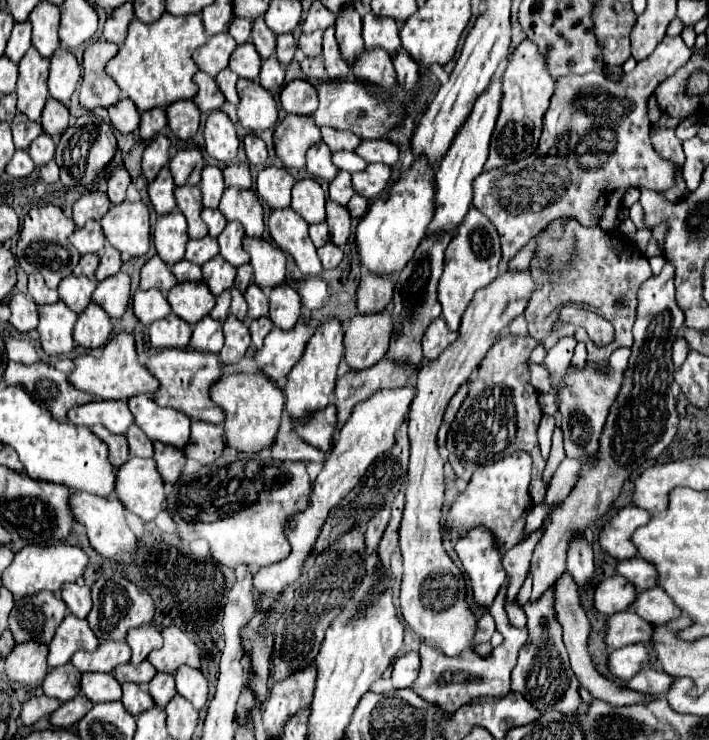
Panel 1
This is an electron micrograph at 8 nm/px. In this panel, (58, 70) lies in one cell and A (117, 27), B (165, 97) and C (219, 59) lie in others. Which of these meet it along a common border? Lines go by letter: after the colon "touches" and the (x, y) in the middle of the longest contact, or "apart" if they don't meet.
A: apart
B: apart
C: apart

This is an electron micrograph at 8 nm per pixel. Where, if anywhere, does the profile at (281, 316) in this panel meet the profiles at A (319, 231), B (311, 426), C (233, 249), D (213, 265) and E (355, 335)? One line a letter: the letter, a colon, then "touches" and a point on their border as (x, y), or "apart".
A: apart
B: apart
C: apart
D: apart
E: apart

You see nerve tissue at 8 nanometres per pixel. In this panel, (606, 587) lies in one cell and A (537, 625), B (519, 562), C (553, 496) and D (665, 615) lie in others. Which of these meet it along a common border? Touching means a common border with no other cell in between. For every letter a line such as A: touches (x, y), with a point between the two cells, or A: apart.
A: apart
B: apart
C: apart
D: touches (634, 600)

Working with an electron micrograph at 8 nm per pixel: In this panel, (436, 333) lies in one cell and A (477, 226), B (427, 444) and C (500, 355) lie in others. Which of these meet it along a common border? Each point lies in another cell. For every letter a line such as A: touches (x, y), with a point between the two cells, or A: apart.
A: touches (446, 324)
B: touches (443, 351)
C: apart

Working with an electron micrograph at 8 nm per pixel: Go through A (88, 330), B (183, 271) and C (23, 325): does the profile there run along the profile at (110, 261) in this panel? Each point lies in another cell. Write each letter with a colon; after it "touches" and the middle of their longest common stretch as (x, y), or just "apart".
A: apart
B: apart
C: apart

